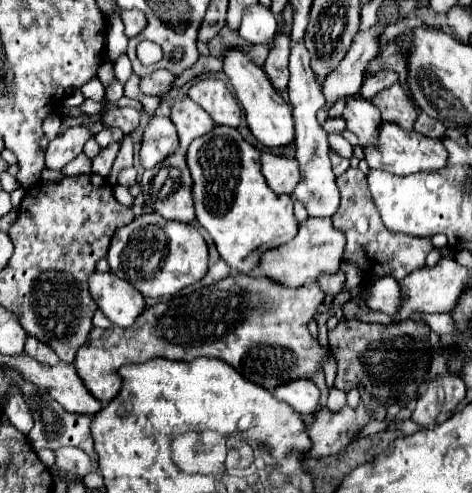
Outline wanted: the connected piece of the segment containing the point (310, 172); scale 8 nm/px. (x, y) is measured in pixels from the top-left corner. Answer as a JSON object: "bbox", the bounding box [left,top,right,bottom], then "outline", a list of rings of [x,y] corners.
{"bbox":[288,41,340,217],"outline":[[[292,41],[290,53],[290,83],[288,83],[288,99],[294,109],[296,121],[296,159],[300,167],[300,181],[294,189],[294,197],[306,207],[310,217],[332,217],[338,209],[340,195],[336,187],[336,175],[330,167],[328,157],[328,139],[322,125],[316,121],[318,109],[326,105],[326,99],[314,79],[314,71],[310,71],[310,55],[302,43]]]}

